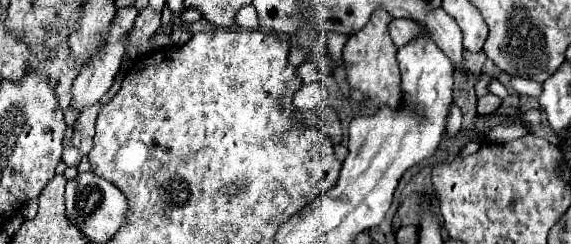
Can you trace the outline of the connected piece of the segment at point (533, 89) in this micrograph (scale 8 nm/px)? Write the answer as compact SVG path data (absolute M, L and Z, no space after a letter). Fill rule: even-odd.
M517 76L511 78L511 86L519 94L527 94L527 96L539 96L541 90L543 90L543 86L539 82L535 82L535 80L523 80L523 78L517 78Z

